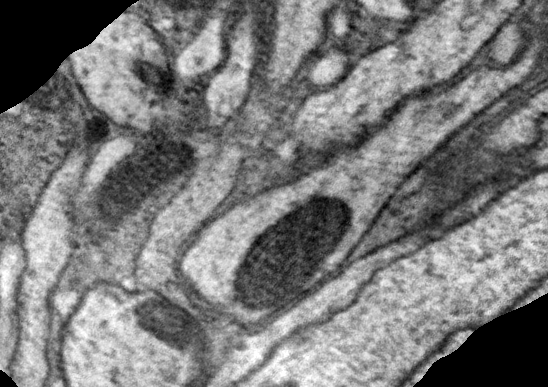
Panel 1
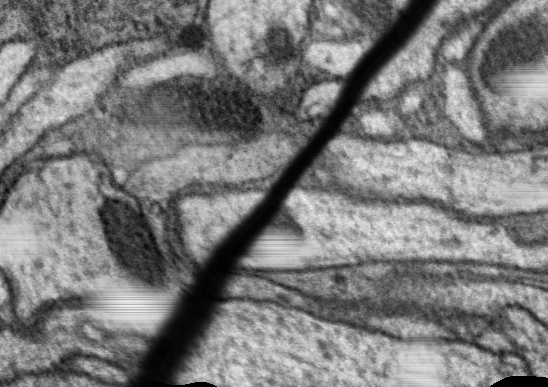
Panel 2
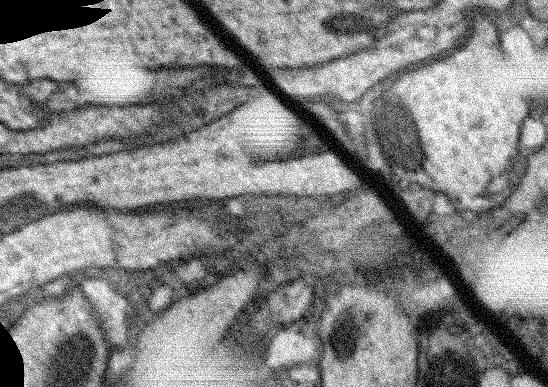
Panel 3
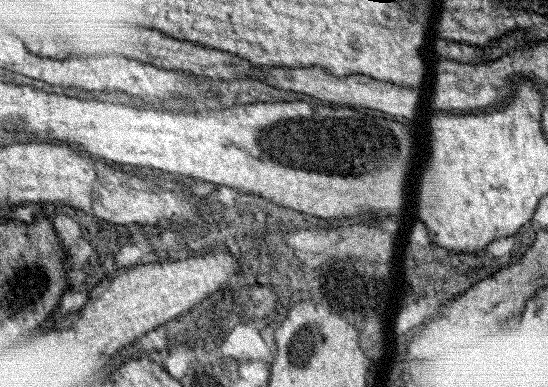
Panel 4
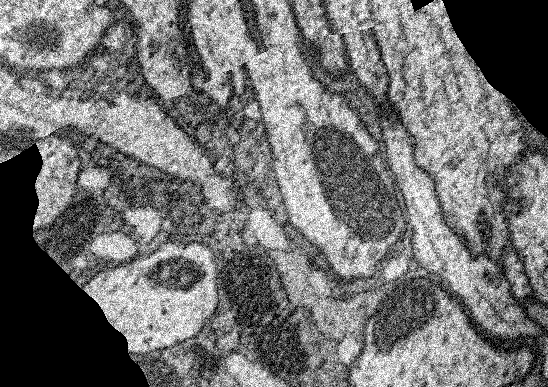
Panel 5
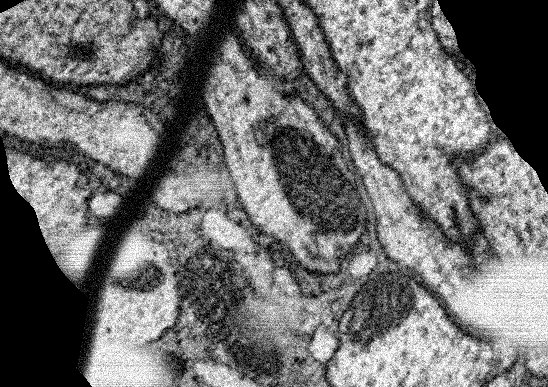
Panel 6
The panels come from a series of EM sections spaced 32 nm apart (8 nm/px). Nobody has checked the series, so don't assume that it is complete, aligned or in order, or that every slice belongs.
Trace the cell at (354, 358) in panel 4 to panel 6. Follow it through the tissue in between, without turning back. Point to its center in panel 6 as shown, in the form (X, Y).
(118, 301)

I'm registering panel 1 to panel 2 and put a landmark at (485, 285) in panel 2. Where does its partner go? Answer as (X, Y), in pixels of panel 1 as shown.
(506, 120)

